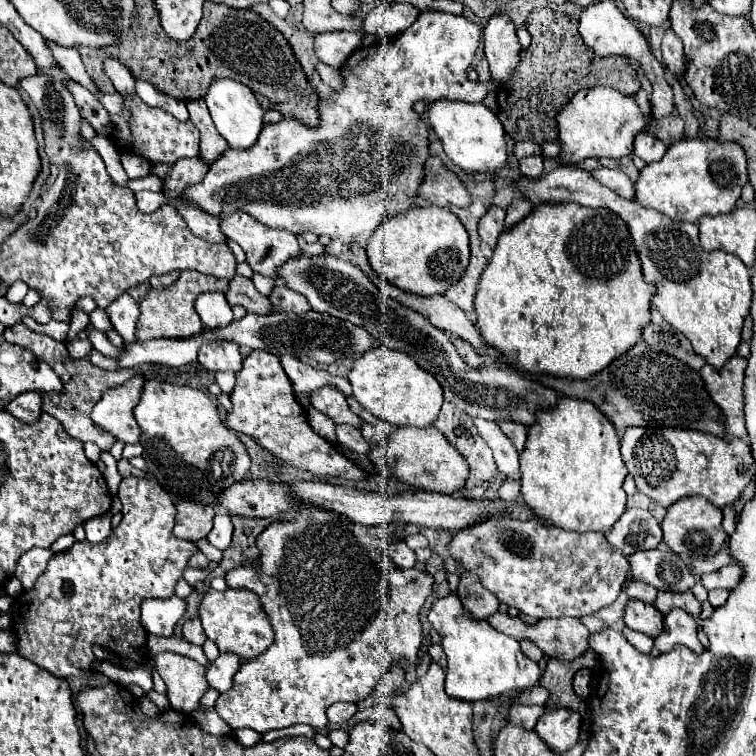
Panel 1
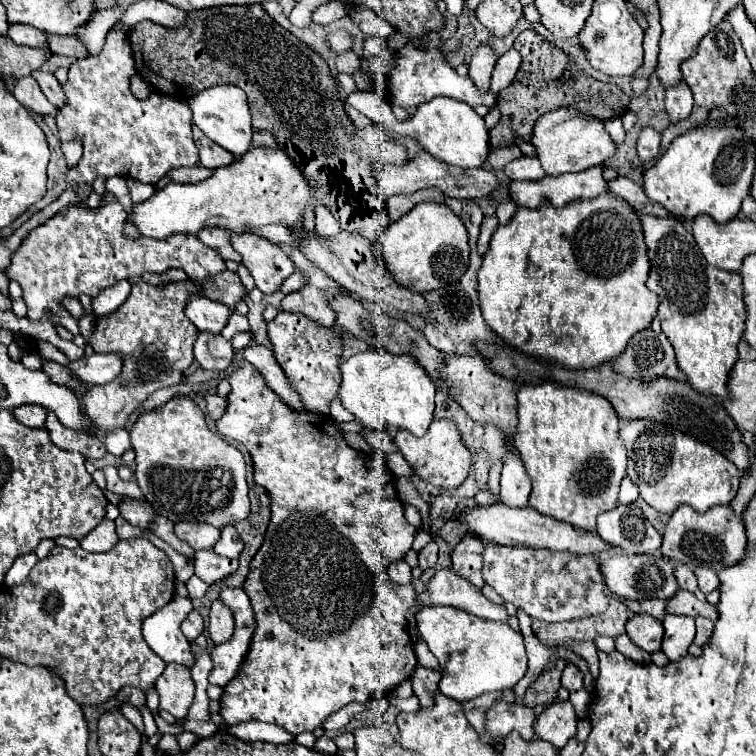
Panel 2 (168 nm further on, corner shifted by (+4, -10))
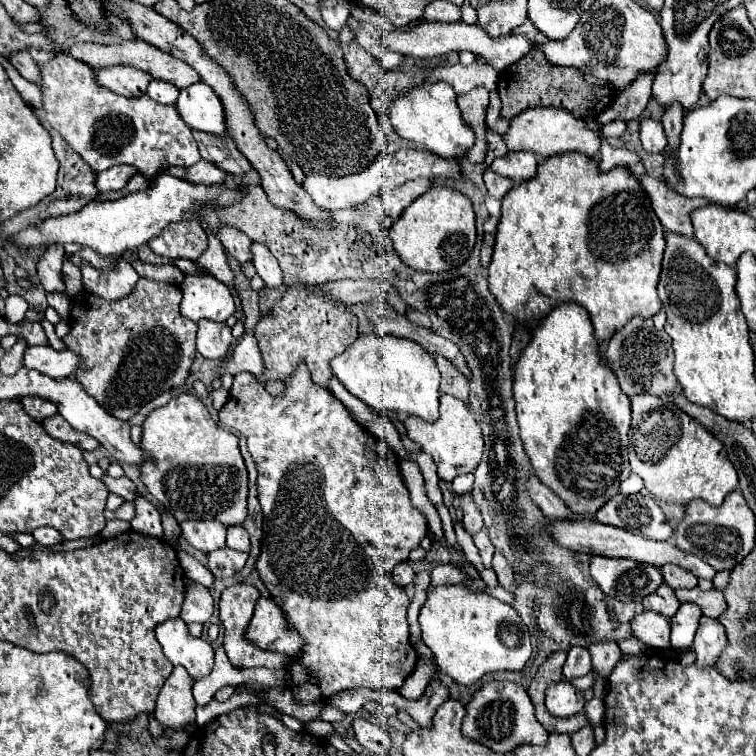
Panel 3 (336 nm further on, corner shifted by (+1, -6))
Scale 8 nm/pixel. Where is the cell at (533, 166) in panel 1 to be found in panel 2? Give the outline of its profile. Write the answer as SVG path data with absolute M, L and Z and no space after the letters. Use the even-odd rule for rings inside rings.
M522 156L508 164L504 168L504 174L508 176L508 180L542 180L546 176L546 172L542 172L540 162L528 156Z

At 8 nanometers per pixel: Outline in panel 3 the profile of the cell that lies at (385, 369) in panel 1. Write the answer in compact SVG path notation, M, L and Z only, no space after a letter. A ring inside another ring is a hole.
M359 336L343 354L331 360L333 374L375 412L405 412L425 422L439 418L439 370L435 358L417 342L399 336Z

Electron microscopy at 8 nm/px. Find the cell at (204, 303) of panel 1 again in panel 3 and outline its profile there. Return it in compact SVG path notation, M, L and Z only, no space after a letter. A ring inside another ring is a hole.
M187 274L181 290L181 314L193 322L199 322L201 318L225 322L235 312L235 302L229 288L213 276Z

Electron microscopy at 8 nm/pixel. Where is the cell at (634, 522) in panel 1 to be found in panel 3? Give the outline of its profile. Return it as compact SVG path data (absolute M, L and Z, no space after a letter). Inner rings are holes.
M615 494L597 510L597 522L639 532L653 540L671 538L673 530L661 510L661 506L645 494Z

